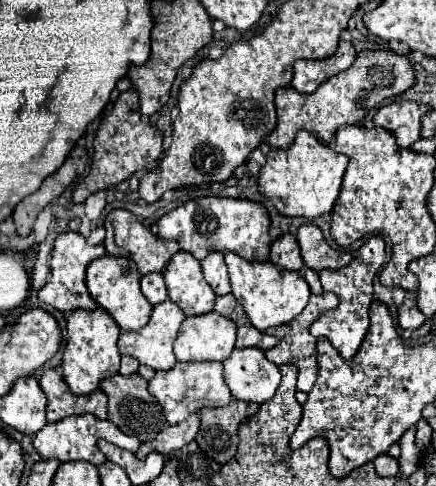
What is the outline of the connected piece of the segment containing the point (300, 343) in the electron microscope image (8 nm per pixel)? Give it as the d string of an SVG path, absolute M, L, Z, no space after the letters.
M321 293L321 295L311 295L307 307L289 323L283 323L279 327L271 327L267 333L275 335L279 339L279 345L275 345L273 349L265 351L267 359L273 361L275 365L283 365L283 363L293 363L299 369L299 379L297 379L297 389L299 391L311 391L311 387L317 381L317 373L319 373L319 365L317 365L317 339L311 335L309 327L313 321L317 321L327 309L333 309L339 303L339 299L333 293Z

